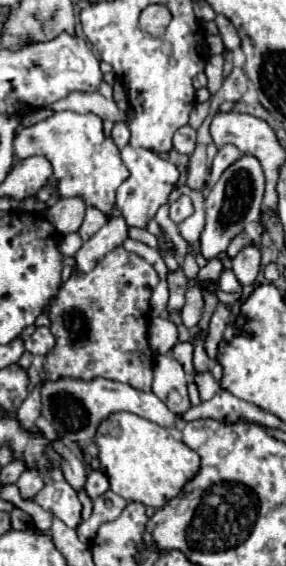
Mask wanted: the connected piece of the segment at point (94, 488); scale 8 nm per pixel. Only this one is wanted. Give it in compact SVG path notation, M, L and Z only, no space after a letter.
M92 470L92 472L88 474L86 494L88 494L90 498L98 498L98 496L104 494L108 488L110 488L110 484L108 484L108 478L104 476L102 470Z

